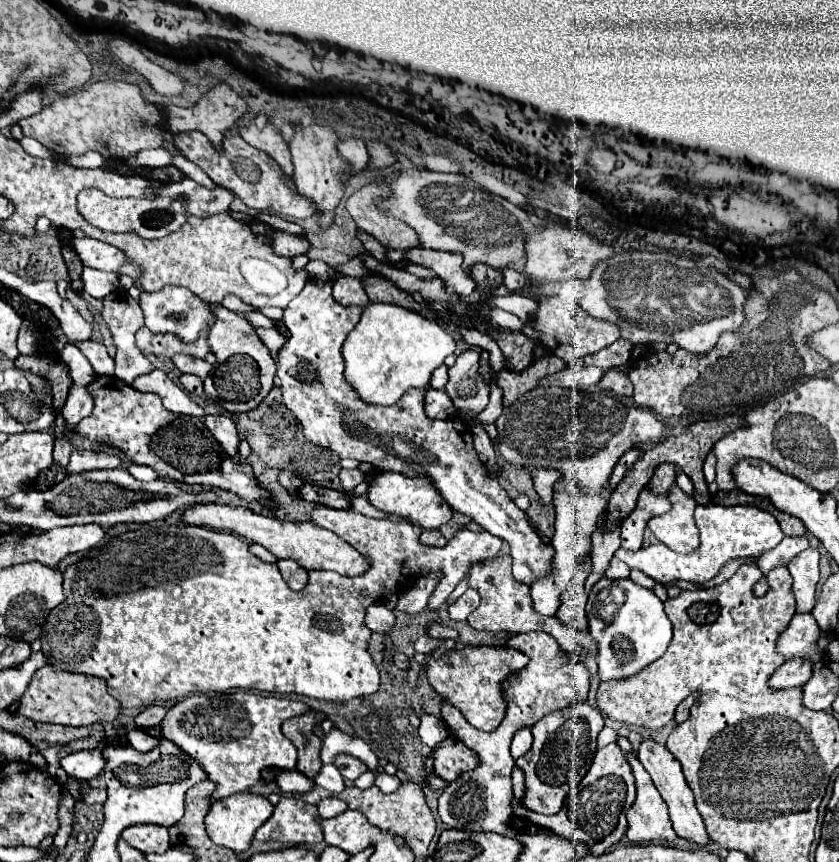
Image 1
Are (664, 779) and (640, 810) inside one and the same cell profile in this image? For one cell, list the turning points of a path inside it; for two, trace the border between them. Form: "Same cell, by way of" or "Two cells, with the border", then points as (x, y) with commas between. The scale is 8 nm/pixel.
Two cells, with the border (637, 757), (643, 764), (643, 767), (649, 772), (657, 791), (659, 791), (663, 801), (667, 804), (673, 829), (679, 837)

